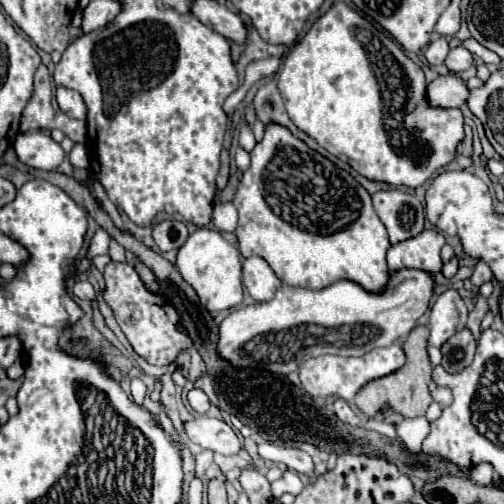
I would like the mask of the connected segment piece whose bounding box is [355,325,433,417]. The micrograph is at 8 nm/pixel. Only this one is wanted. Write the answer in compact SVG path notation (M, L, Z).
M415 327L409 337L403 343L405 349L405 365L401 369L397 369L397 373L389 373L389 377L379 377L377 381L369 381L369 385L363 385L357 391L355 397L355 405L359 407L359 411L367 417L377 415L379 409L383 409L385 405L389 405L391 411L403 415L403 417L419 417L425 415L427 407L431 405L431 395L429 395L429 381L431 381L431 361L427 355L427 339L429 339L429 327Z

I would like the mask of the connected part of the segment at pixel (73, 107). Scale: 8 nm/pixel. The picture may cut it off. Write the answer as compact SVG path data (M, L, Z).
M57 87L57 103L61 107L61 111L73 119L85 119L87 115L87 107L83 103L83 97L67 87Z

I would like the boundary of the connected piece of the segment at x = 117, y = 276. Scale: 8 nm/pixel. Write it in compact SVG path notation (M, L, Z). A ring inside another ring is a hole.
M111 261L111 263L107 263L107 267L103 271L103 279L105 279L103 299L113 309L113 315L117 319L121 331L125 333L133 351L139 357L143 357L151 365L167 367L177 361L181 351L191 347L193 341L189 339L187 331L179 329L179 323L181 323L179 313L173 309L173 305L163 295L151 293L143 285L143 281L139 279L137 271L131 265Z

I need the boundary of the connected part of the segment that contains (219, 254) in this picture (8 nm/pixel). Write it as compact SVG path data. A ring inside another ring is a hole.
M201 227L189 235L189 239L179 247L177 269L181 277L197 291L201 303L213 313L237 307L243 301L241 287L241 253L237 247L227 243L223 235L215 229Z

